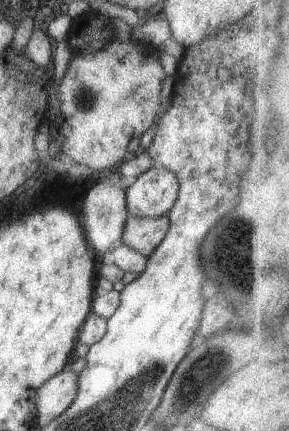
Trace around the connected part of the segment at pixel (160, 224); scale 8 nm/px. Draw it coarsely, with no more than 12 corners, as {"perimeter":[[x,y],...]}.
{"perimeter":[[128,215],[122,239],[148,257],[165,238],[167,215]]}

